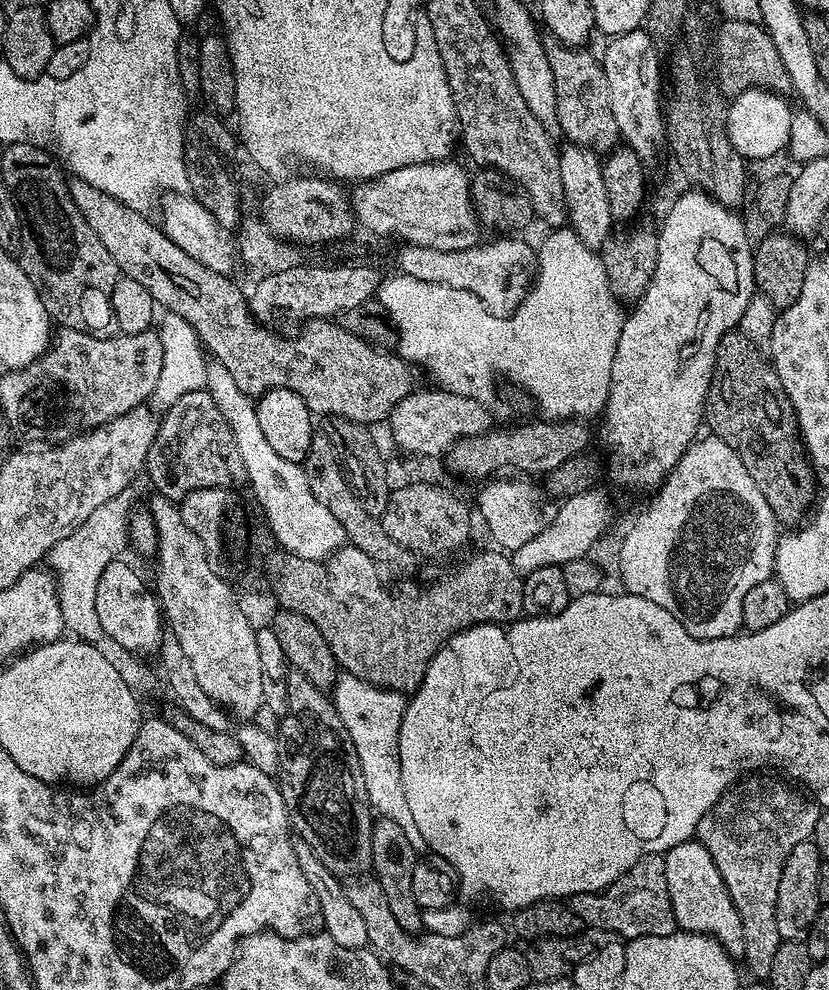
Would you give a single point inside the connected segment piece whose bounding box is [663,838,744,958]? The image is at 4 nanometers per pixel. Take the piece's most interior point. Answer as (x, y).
(701, 903)

